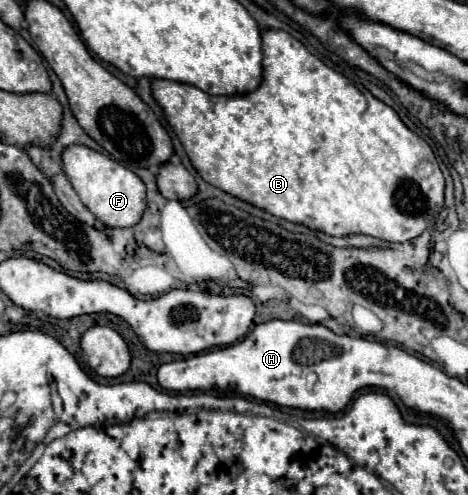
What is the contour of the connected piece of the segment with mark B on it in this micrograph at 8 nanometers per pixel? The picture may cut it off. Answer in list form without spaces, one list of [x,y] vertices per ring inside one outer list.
[[[263,30],[261,36],[263,36],[263,82],[251,94],[209,96],[189,84],[179,84],[179,82],[171,82],[171,80],[153,80],[153,96],[159,102],[159,106],[165,110],[165,116],[167,116],[171,128],[183,142],[183,148],[185,148],[187,156],[191,158],[193,166],[197,168],[197,172],[201,174],[201,178],[205,182],[209,182],[211,186],[215,186],[243,202],[249,202],[277,218],[283,218],[293,224],[305,224],[313,230],[321,230],[327,236],[365,234],[365,236],[373,236],[373,238],[379,238],[385,242],[409,242],[409,240],[421,236],[427,228],[431,228],[437,222],[439,212],[445,204],[445,176],[443,176],[429,144],[423,138],[419,138],[415,132],[411,132],[401,122],[401,118],[397,116],[397,112],[393,108],[389,108],[387,104],[377,100],[363,86],[353,86],[343,74],[325,66],[317,56],[313,56],[291,34],[287,34],[283,30]]]

